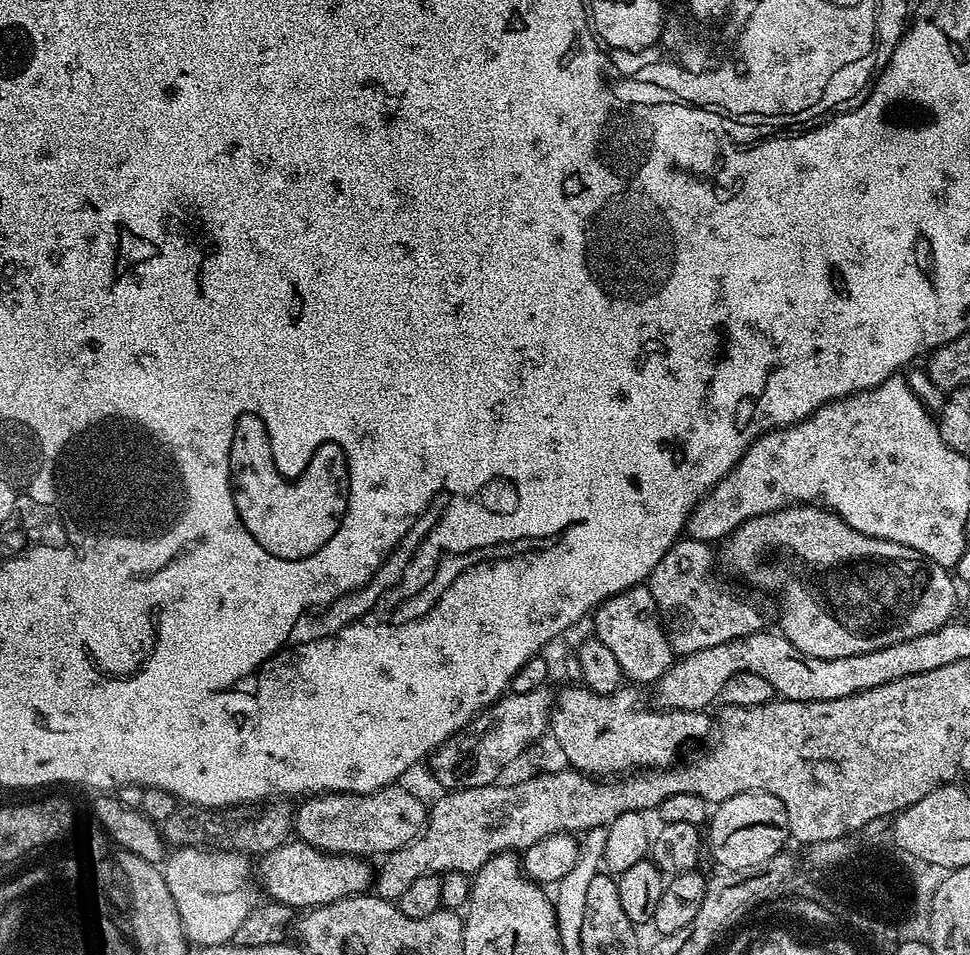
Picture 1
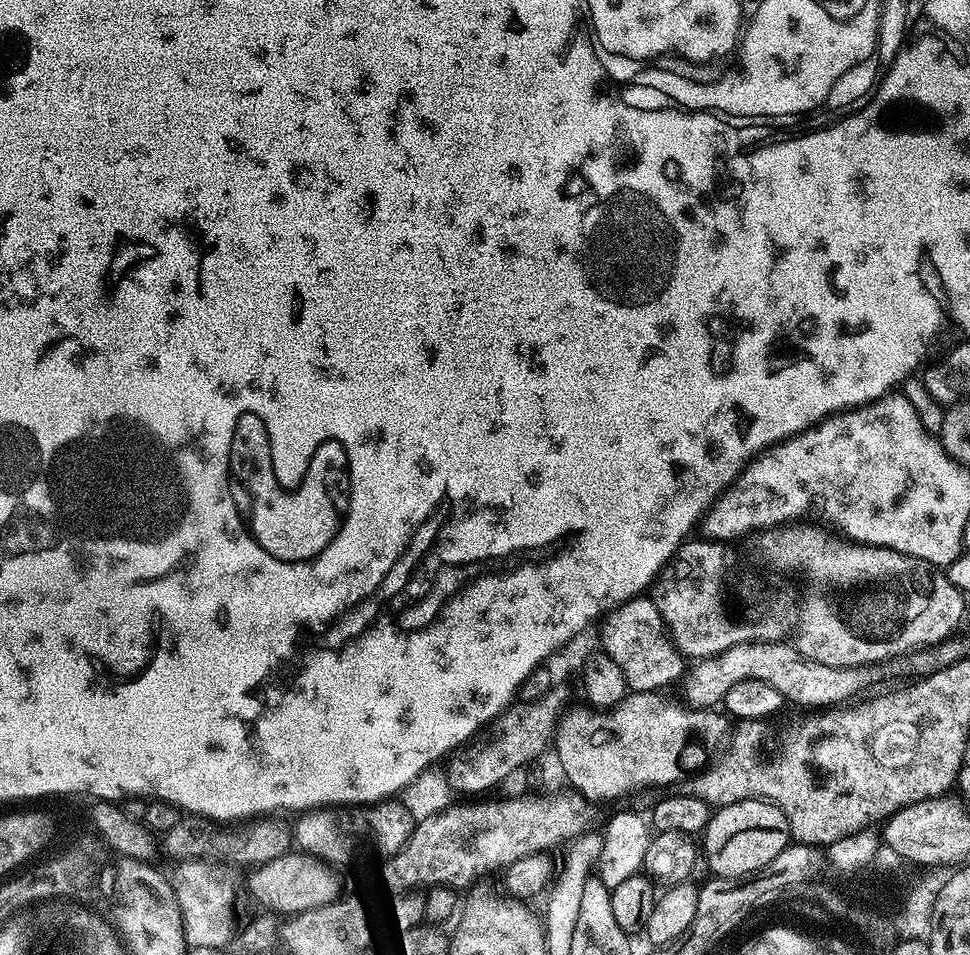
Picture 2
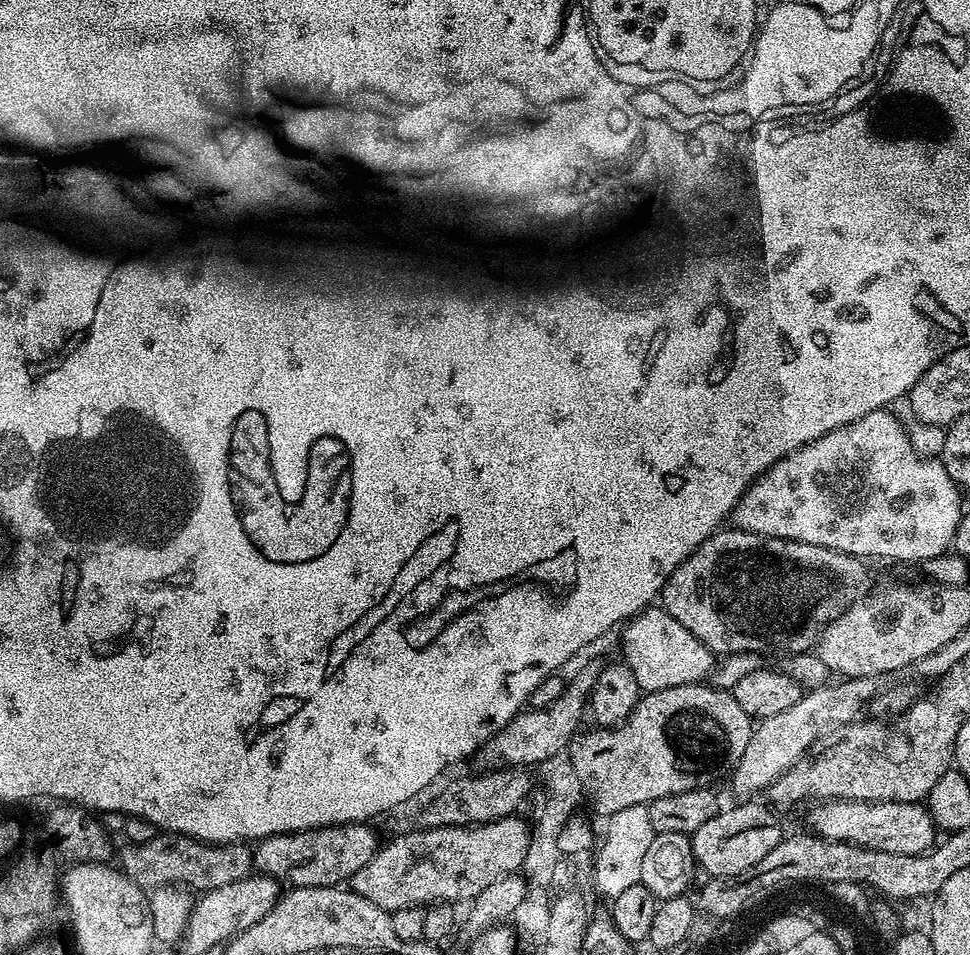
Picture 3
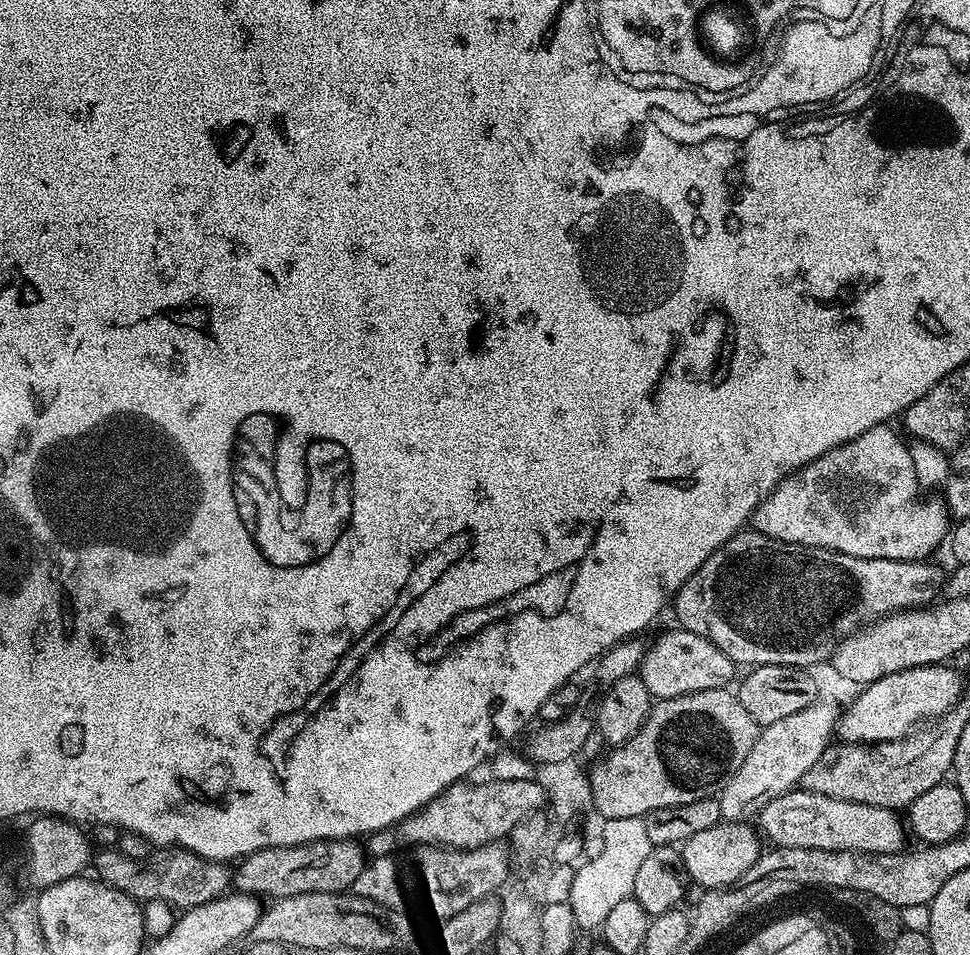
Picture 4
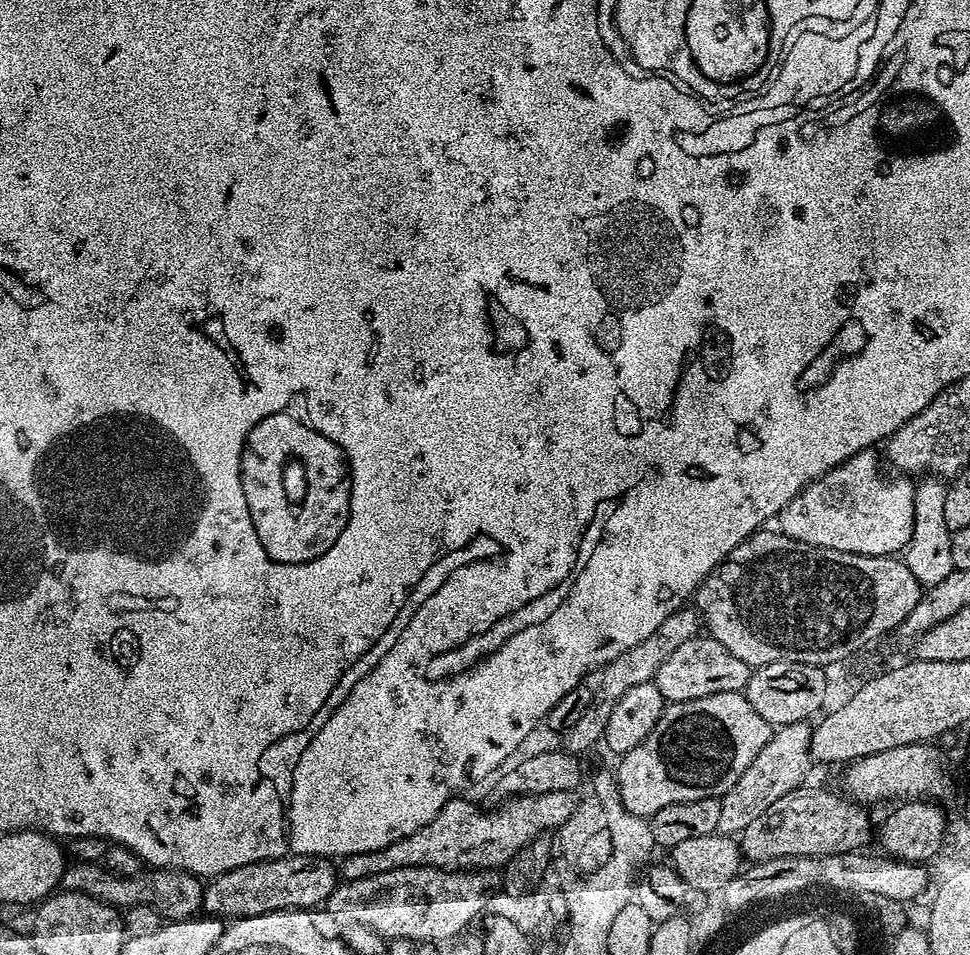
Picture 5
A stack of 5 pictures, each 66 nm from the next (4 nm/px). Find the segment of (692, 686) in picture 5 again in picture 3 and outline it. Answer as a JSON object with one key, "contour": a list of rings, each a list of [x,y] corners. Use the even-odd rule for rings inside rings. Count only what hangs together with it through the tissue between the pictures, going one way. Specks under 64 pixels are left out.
{"contour":[[[649,606],[623,625],[623,663],[638,678],[641,693],[670,690],[674,686],[686,686],[707,681],[714,672],[714,654],[678,618],[665,612],[663,607]]]}

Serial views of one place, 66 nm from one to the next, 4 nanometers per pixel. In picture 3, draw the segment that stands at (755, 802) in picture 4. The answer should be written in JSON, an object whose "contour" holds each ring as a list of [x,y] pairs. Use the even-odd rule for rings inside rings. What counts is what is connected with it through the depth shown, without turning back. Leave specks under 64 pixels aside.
{"contour":[[[887,672],[867,675],[866,678],[846,678],[832,686],[823,684],[803,693],[798,702],[789,709],[759,721],[752,731],[745,753],[730,774],[735,799],[748,800],[763,789],[769,789],[773,782],[796,765],[801,757],[807,755],[813,745],[844,724],[853,723],[861,715],[862,703],[871,703],[874,697],[897,687],[899,682],[897,673]]]}

